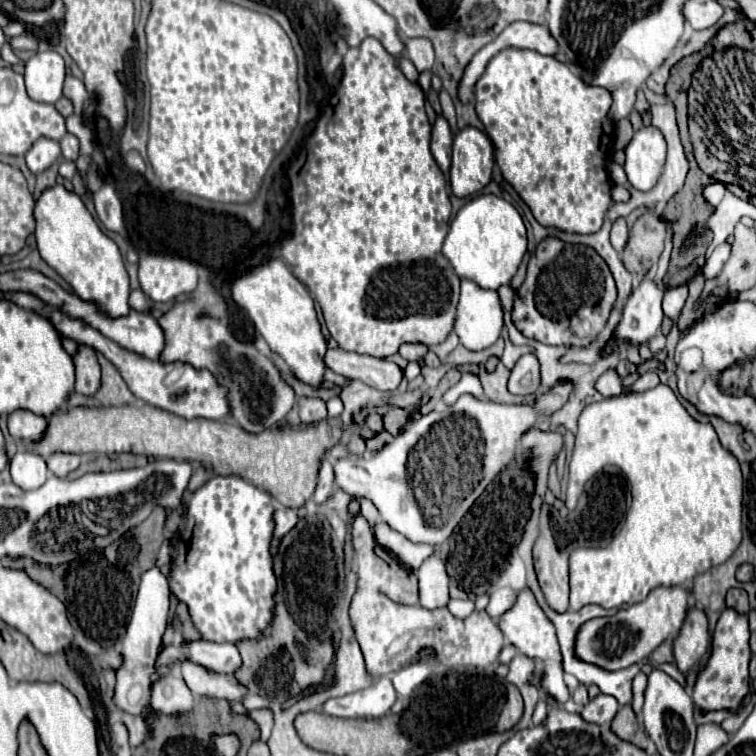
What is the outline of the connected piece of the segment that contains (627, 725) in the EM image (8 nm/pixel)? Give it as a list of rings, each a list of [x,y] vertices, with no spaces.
[[[623,706],[623,708],[617,712],[617,716],[613,718],[611,730],[613,730],[613,734],[617,734],[621,740],[633,742],[633,744],[639,746],[641,750],[647,750],[647,746],[649,746],[649,738],[647,738],[647,734],[643,732],[643,728],[637,724],[637,718],[635,718],[631,706]]]

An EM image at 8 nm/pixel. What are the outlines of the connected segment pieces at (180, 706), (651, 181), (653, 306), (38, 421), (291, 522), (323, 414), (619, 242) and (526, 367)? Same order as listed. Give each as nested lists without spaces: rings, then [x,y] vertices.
[[[179,670],[169,672],[151,688],[151,706],[155,712],[167,716],[181,716],[193,708],[193,694],[181,678]]]
[[[641,126],[625,152],[625,174],[629,184],[637,190],[651,190],[663,172],[667,156],[667,144],[661,132],[653,126]]]
[[[651,276],[643,278],[627,300],[621,322],[615,328],[615,336],[619,340],[631,340],[631,342],[651,340],[661,328],[663,320],[661,302],[665,292],[667,288],[655,284]]]
[[[13,412],[7,420],[9,434],[19,442],[39,442],[45,436],[47,420],[33,416],[33,412]]]
[[[279,508],[275,510],[275,536],[283,538],[289,530],[293,530],[297,526],[297,510],[293,508]]]
[[[301,398],[299,400],[299,418],[305,424],[319,422],[327,418],[327,408],[321,398]]]
[[[619,218],[619,220],[613,224],[613,228],[611,228],[611,244],[613,244],[613,248],[615,248],[617,252],[623,252],[627,240],[629,240],[629,228],[627,228],[625,220]]]
[[[525,354],[515,364],[511,378],[509,378],[509,390],[513,394],[531,394],[539,386],[539,360],[535,354]]]

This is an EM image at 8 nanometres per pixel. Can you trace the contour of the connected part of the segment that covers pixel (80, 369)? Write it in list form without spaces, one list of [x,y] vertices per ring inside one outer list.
[[[79,346],[79,354],[73,360],[75,360],[75,368],[77,368],[75,392],[81,392],[85,396],[93,396],[101,386],[101,368],[99,368],[93,348]]]

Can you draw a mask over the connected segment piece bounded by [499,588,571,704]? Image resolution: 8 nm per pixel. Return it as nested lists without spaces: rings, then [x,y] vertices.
[[[527,588],[519,592],[515,606],[501,616],[499,628],[505,634],[505,640],[509,644],[513,644],[521,654],[525,654],[527,658],[539,660],[543,664],[543,676],[539,680],[539,690],[543,694],[551,696],[557,704],[565,704],[571,694],[569,694],[567,684],[563,682],[563,674],[565,672],[563,672],[563,664],[561,664],[563,660],[561,660],[559,642],[557,642],[557,636],[555,636],[555,628],[553,628],[553,624],[549,624],[549,618],[539,608],[537,600],[533,600],[533,594]]]

